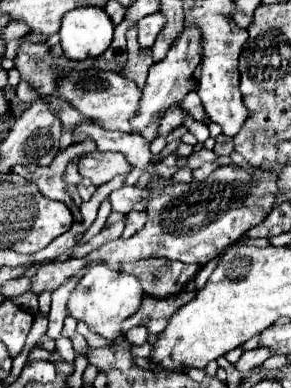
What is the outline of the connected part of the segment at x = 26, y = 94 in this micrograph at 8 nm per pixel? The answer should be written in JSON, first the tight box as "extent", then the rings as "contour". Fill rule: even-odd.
{"extent":[16,83,38,105],"contour":[[[20,83],[20,85],[16,87],[16,95],[18,95],[24,103],[28,103],[28,105],[38,99],[38,95],[34,93],[34,89],[32,89],[30,85],[26,85],[26,83]]]}

